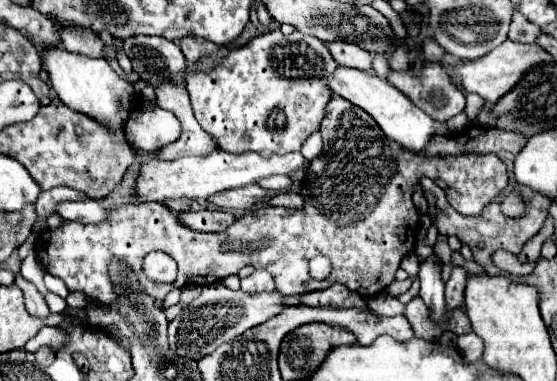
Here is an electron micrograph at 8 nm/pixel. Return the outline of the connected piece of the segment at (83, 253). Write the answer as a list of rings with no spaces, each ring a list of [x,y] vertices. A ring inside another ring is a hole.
[[[335,94],[327,104],[319,132],[327,148],[323,148],[323,154],[307,168],[301,186],[305,206],[299,210],[261,206],[241,216],[225,232],[215,234],[185,228],[185,224],[179,224],[175,212],[157,202],[121,204],[109,208],[109,218],[103,224],[63,222],[57,230],[41,232],[35,252],[45,270],[61,278],[69,292],[83,292],[89,300],[99,304],[117,300],[117,292],[109,278],[111,262],[125,264],[135,272],[141,292],[159,302],[163,302],[173,288],[189,284],[209,286],[225,276],[237,274],[243,266],[267,270],[275,278],[281,294],[305,294],[341,282],[349,290],[371,298],[389,288],[399,270],[399,262],[415,248],[419,213],[412,196],[423,176],[443,180],[447,184],[443,190],[449,204],[463,216],[479,216],[507,186],[507,170],[497,156],[463,154],[429,160],[421,154],[407,152],[399,144],[387,140],[365,110]],[[153,250],[167,252],[175,258],[179,266],[175,282],[153,282],[143,274],[141,262],[145,254]],[[317,254],[327,256],[333,266],[325,280],[315,280],[309,274],[309,260]]]

